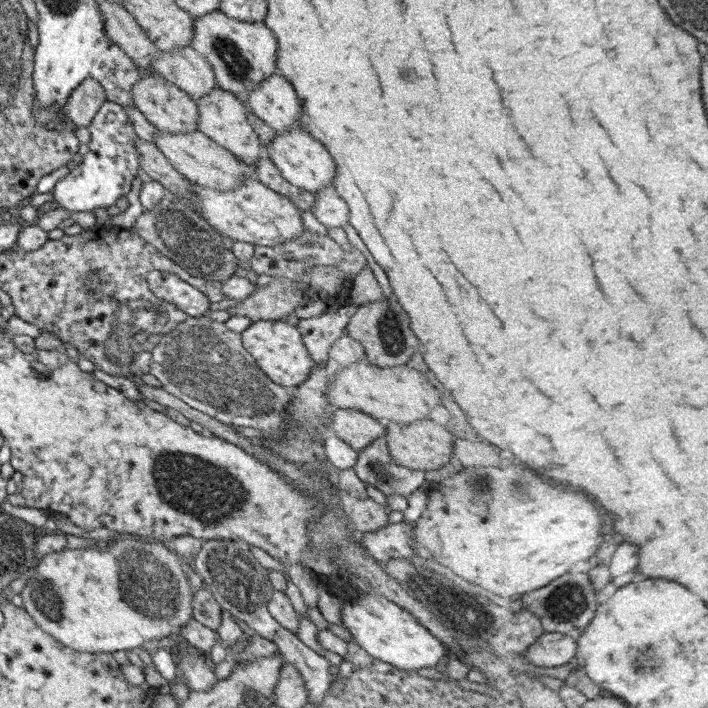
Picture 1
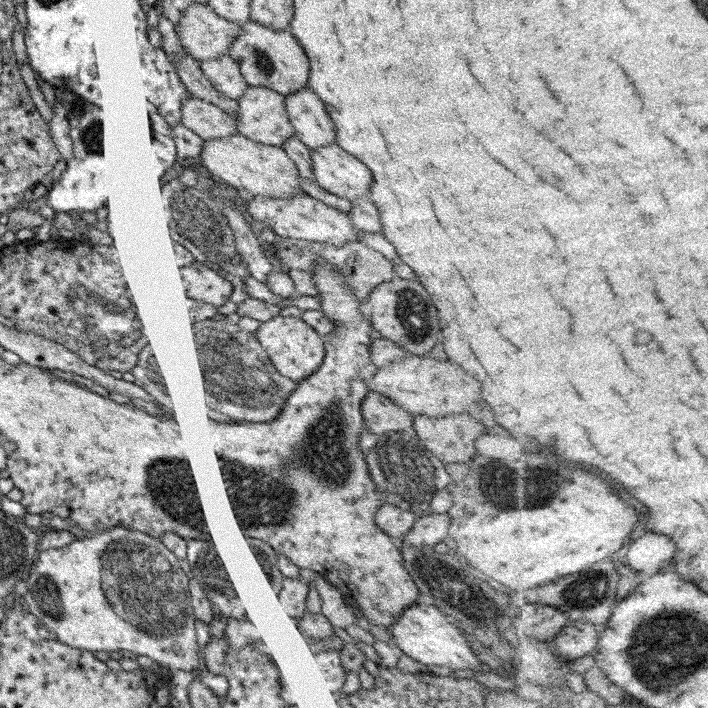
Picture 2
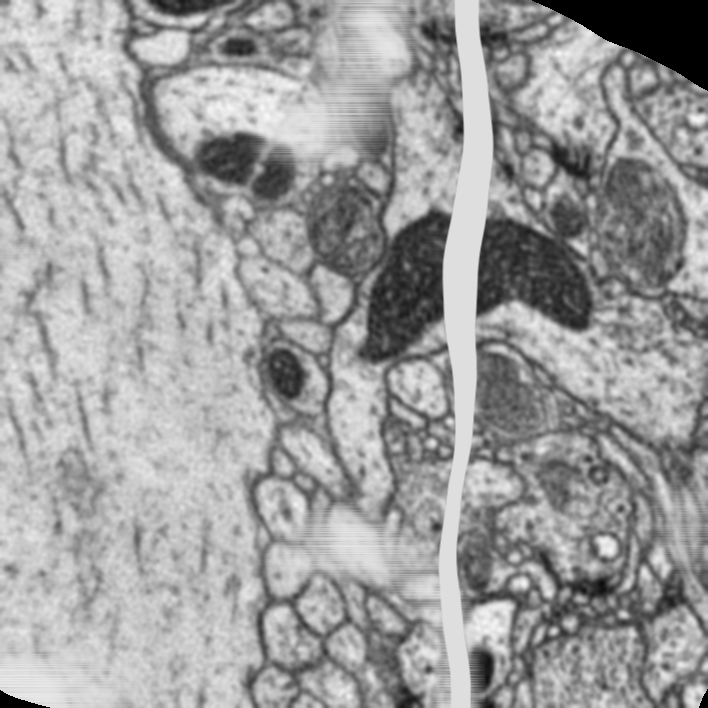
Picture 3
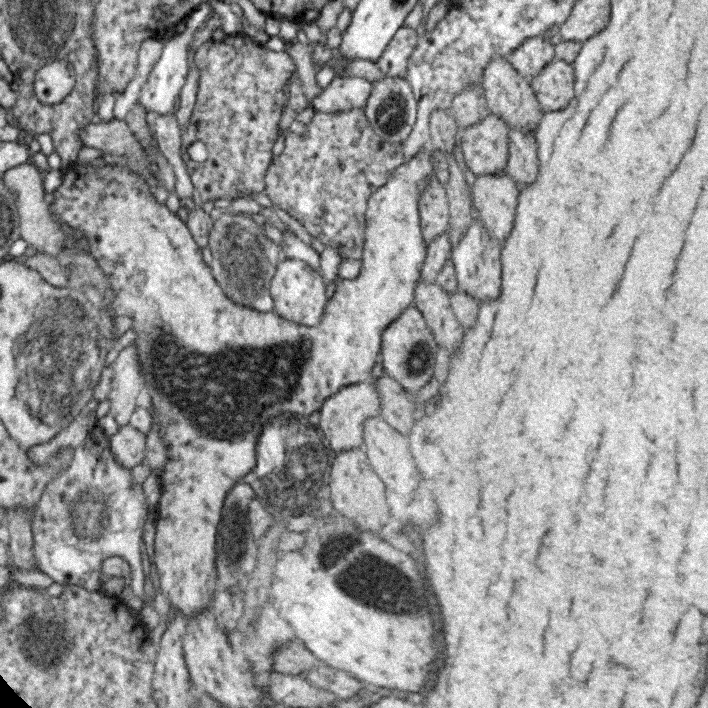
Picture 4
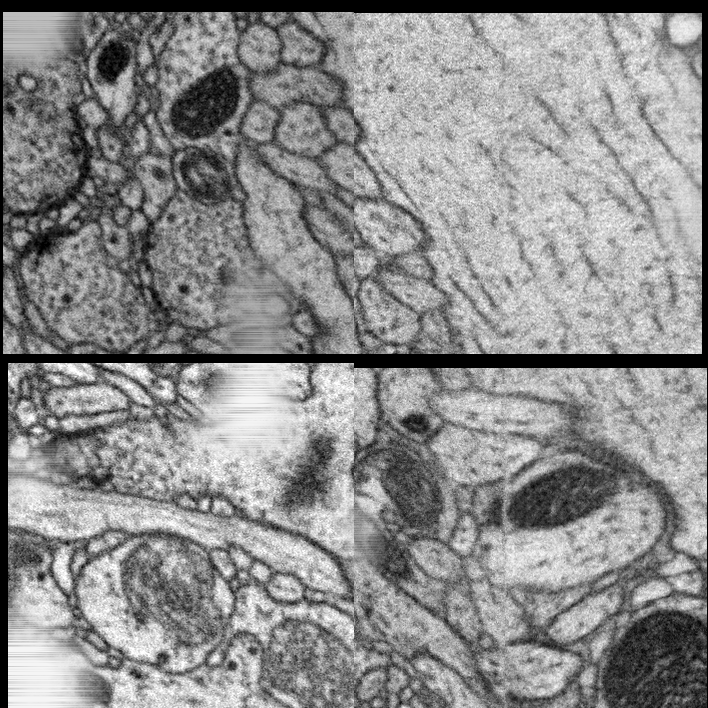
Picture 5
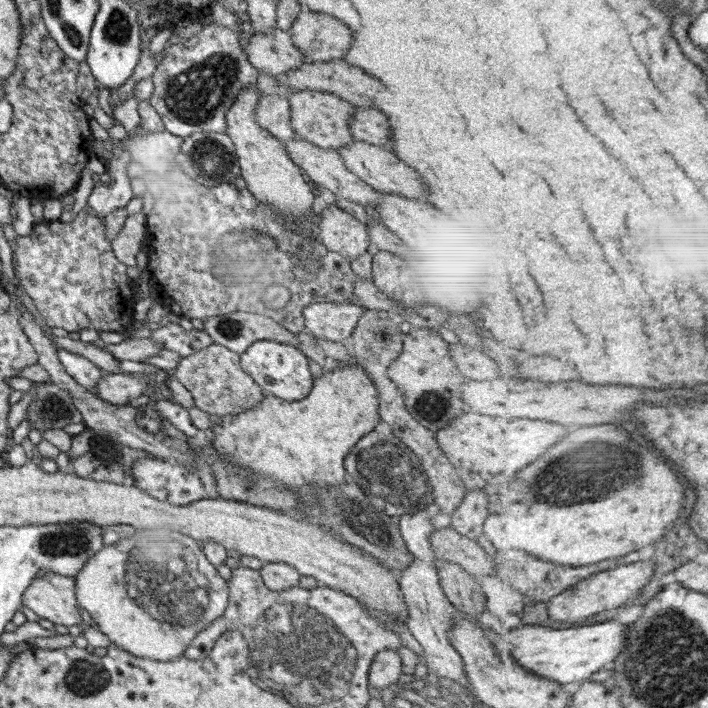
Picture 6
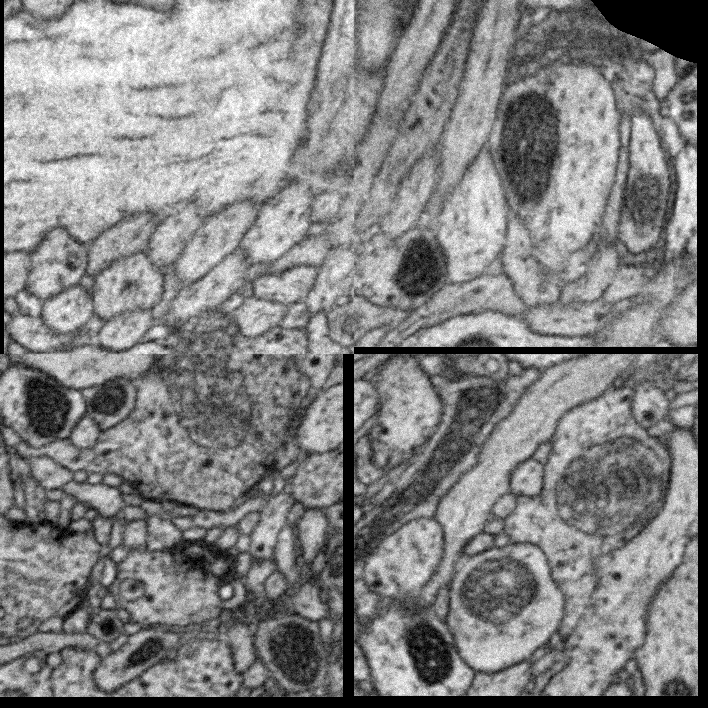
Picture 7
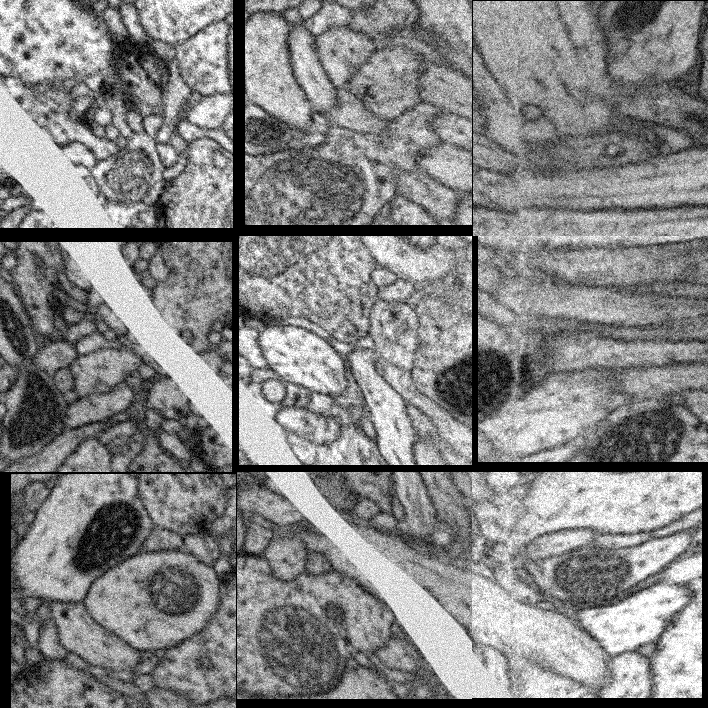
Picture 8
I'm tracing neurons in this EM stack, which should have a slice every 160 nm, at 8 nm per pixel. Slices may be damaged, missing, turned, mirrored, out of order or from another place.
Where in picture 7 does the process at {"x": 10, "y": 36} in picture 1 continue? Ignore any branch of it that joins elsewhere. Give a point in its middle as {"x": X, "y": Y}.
{"x": 35, "y": 573}

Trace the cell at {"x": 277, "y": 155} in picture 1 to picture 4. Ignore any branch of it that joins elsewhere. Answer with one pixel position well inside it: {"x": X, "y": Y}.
{"x": 475, "y": 259}

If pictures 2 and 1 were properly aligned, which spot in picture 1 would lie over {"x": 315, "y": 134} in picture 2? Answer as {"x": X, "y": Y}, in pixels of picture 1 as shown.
{"x": 301, "y": 138}

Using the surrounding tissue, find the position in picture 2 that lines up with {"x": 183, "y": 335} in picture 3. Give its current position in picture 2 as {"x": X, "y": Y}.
{"x": 522, "y": 302}

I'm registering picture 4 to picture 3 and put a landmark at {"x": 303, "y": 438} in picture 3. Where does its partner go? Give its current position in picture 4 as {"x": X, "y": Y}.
{"x": 428, "y": 296}

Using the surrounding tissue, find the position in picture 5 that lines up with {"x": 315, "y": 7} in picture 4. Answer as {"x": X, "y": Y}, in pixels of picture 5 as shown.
{"x": 68, "y": 169}

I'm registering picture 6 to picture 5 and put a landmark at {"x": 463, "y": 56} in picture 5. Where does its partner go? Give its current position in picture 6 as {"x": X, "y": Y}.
{"x": 470, "y": 44}

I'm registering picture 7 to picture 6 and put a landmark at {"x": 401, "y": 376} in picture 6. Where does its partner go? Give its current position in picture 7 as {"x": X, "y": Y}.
{"x": 378, "y": 309}

